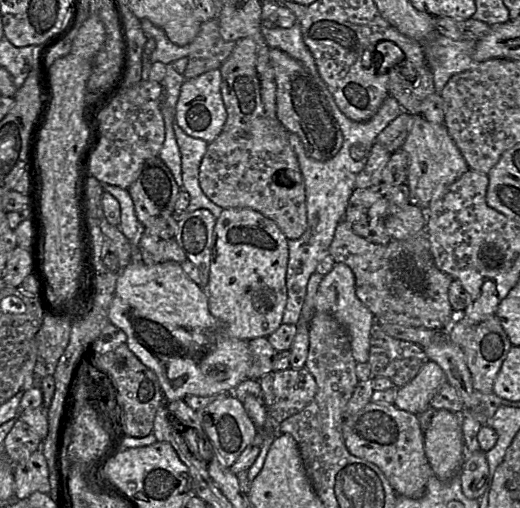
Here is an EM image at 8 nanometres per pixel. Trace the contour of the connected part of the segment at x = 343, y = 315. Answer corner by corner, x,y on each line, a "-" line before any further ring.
336,263
333,269
324,275
322,281
319,284
317,293
313,300
305,300
301,316
299,318
298,324
309,324
314,315
318,312
324,312
332,315
350,335
351,351
352,355
357,363
367,362
369,358
369,341
370,341
370,331
372,326
375,324
375,318
372,312
358,299
355,293
355,276
352,269
344,263

